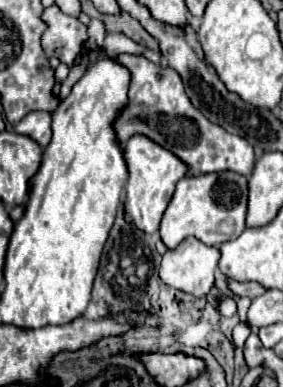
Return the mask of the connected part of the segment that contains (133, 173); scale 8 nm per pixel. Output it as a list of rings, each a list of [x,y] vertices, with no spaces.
[[[144,134],[132,136],[124,144],[124,158],[128,164],[128,184],[126,184],[126,214],[128,220],[136,222],[140,230],[154,234],[160,226],[160,220],[164,216],[164,210],[168,202],[172,200],[172,194],[176,190],[176,182],[186,176],[188,166],[170,150],[162,148],[154,140],[150,140]]]

